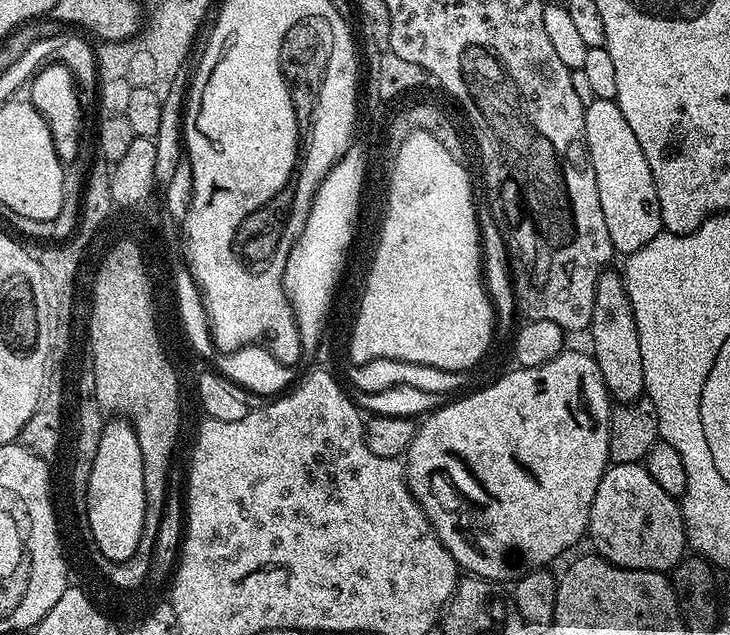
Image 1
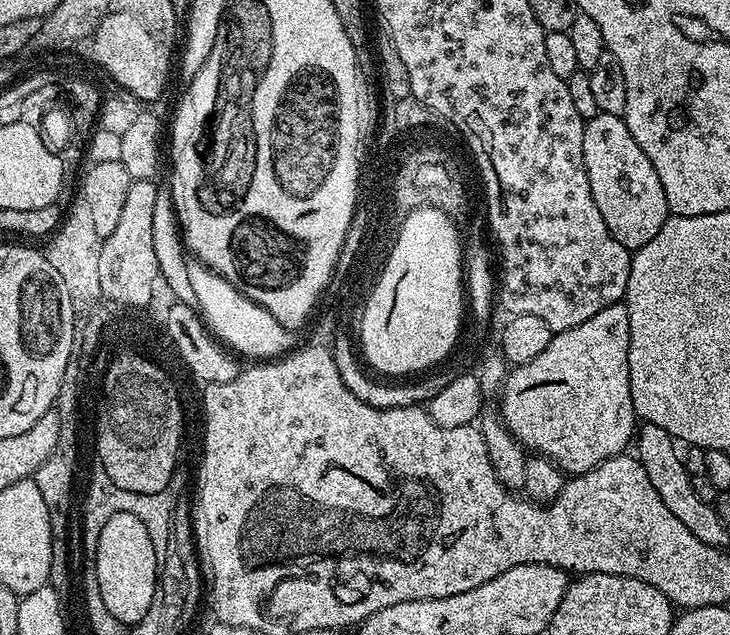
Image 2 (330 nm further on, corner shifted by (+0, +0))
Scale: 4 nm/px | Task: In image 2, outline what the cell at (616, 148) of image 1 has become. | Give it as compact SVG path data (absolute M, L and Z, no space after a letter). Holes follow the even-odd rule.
M599 112L593 120L587 121L582 134L582 154L586 162L586 174L594 206L598 206L598 214L602 214L612 237L622 242L622 246L626 246L629 250L646 246L646 242L650 242L650 238L654 238L658 230L662 230L670 213L666 206L666 194L662 194L662 182L658 182L658 174L650 158L642 154L642 146L634 142L634 134L630 134L623 116Z

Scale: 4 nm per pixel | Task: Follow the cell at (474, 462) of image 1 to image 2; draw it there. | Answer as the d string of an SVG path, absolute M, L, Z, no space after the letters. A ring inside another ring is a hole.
M621 302L611 304L602 310L598 310L598 314L594 314L594 318L586 318L586 322L581 322L578 326L570 326L570 330L562 330L553 335L550 346L546 346L546 350L542 350L542 354L538 354L538 358L534 358L534 362L526 362L525 364L515 365L505 375L504 386L498 393L500 399L499 415L502 417L504 425L516 435L516 439L524 445L529 453L544 456L548 460L552 460L565 474L579 474L594 470L602 462L606 462L610 458L621 455L625 451L624 448L633 443L634 429L638 424L636 411L632 408L632 395L630 394L630 366L628 365L628 347L630 346L630 314L628 313L628 305Z

